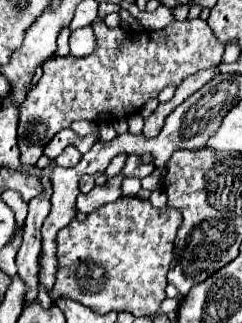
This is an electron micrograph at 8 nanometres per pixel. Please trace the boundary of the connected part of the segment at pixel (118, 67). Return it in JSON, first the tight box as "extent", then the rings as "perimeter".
{"extent":[18,18,224,164],"perimeter":[[[202,18],[172,22],[162,30],[144,30],[140,34],[130,34],[122,28],[110,30],[104,22],[94,22],[92,28],[96,52],[82,58],[68,54],[48,60],[44,76],[20,104],[18,148],[22,164],[36,164],[50,138],[62,128],[70,128],[74,120],[100,124],[128,118],[130,114],[140,112],[148,98],[156,98],[164,86],[178,86],[186,76],[220,64],[224,54],[224,46]]]}

